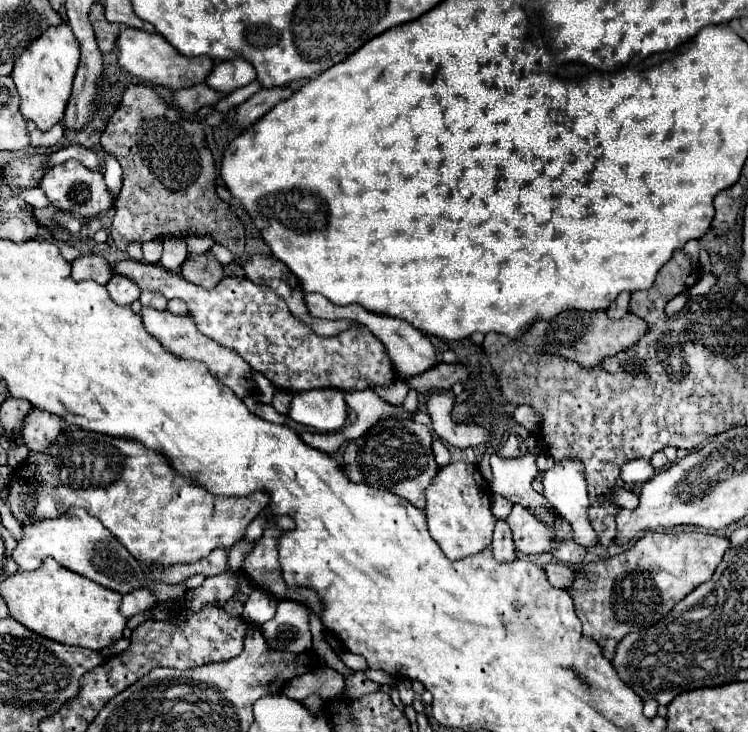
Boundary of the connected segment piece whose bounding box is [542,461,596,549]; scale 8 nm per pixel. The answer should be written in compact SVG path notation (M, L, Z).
M562 461L556 463L552 469L548 469L546 473L542 473L542 485L544 485L544 497L550 501L550 505L570 521L572 529L574 529L574 541L580 543L586 549L596 547L596 533L590 527L588 519L586 519L586 509L588 509L588 491L586 491L586 481L584 481L584 473L582 473L582 463L580 461Z

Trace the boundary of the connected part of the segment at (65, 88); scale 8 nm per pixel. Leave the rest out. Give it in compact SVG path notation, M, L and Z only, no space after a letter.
M62 23L58 27L46 29L14 63L12 79L20 93L20 113L34 121L40 131L52 129L62 121L64 109L72 91L72 79L80 61L80 45L72 29Z

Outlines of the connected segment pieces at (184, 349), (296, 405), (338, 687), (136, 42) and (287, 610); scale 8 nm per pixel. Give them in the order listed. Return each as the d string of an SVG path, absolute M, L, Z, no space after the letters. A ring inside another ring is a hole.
M142 307L140 317L142 317L142 321L144 321L146 331L148 331L152 337L156 337L156 339L160 341L160 345L162 345L168 353L172 353L174 357L198 359L198 361L206 363L208 369L210 369L210 373L212 373L220 383L224 383L226 387L230 387L238 397L244 397L244 395L248 395L248 393L252 395L252 393L256 391L256 385L254 385L254 381L252 381L252 377L250 377L250 365L248 365L236 351L230 351L230 349L226 349L226 347L214 343L214 341L208 339L206 335L202 335L202 333L196 329L196 325L194 325L194 321L192 321L190 315L180 317L180 315L172 315L172 313L168 313L168 311L156 311L156 309L152 309L152 307Z
M312 389L308 393L296 393L290 405L290 417L302 425L308 425L320 433L332 433L342 429L344 421L346 421L346 401L344 401L344 393L340 389Z
M318 667L288 681L282 691L292 699L306 699L312 693L318 693L324 701L328 701L344 691L344 675L336 673L332 667Z
M122 27L120 35L116 39L116 49L118 49L118 63L122 69L128 73L136 75L138 79L154 85L162 85L166 89L182 89L182 87L192 87L202 83L208 73L214 67L214 59L208 57L184 57L178 53L160 33L148 33L142 29L132 29L132 27Z
M280 601L274 619L262 625L264 639L270 649L304 653L312 649L312 633L308 629L308 609L296 601Z

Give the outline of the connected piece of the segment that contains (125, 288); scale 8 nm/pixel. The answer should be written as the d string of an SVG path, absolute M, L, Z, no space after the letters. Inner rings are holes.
M112 275L112 279L106 283L106 289L116 305L130 305L140 297L140 287L124 275Z

